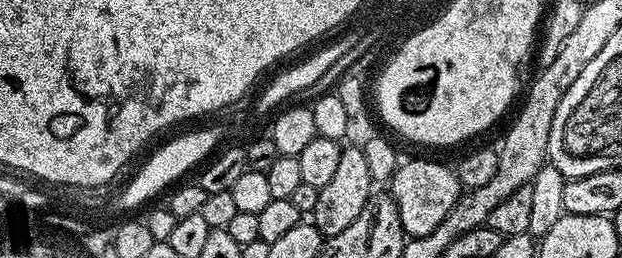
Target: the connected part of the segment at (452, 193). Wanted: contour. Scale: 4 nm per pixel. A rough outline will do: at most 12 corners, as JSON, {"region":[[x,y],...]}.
{"region":[[397,166],[390,194],[405,236],[434,233],[460,200],[455,170]]}

